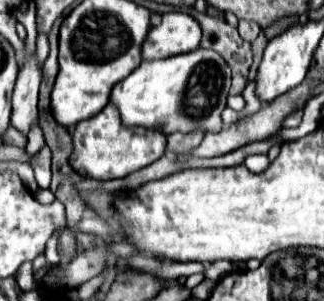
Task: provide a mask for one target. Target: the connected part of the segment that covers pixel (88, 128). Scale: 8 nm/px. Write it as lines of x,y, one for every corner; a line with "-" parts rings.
109,103
95,117
79,121
73,131
73,167
77,167
89,179
115,179
125,177
149,163
157,161
167,151
167,135
147,127
127,127
121,123
121,115
113,103

